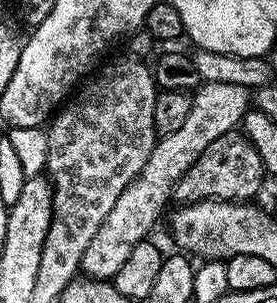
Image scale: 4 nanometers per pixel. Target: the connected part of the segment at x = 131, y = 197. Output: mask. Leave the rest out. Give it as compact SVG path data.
M203 82L195 90L190 112L181 128L157 138L146 165L142 165L142 173L138 173L138 177L130 181L126 189L122 189L122 197L114 201L114 209L106 213L106 221L98 225L98 233L94 233L90 245L86 245L80 271L87 278L115 280L118 269L122 269L126 257L130 257L134 245L145 242L151 236L148 234L152 226L159 221L168 199L170 203L173 198L175 185L184 176L186 169L190 169L218 137L235 130L243 122L251 101L251 90L241 84Z

